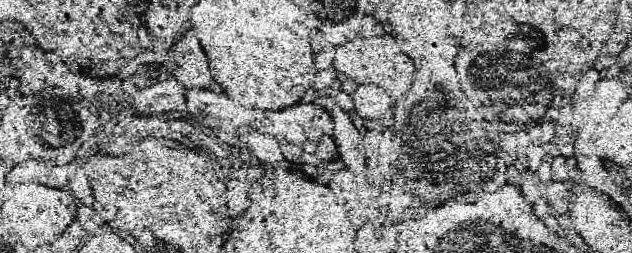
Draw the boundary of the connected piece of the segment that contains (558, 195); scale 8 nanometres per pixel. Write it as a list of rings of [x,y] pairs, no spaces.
[[[553,181],[547,183],[545,199],[547,199],[553,213],[565,213],[567,211],[569,197],[567,197],[567,191],[561,187],[561,183],[553,183]]]

